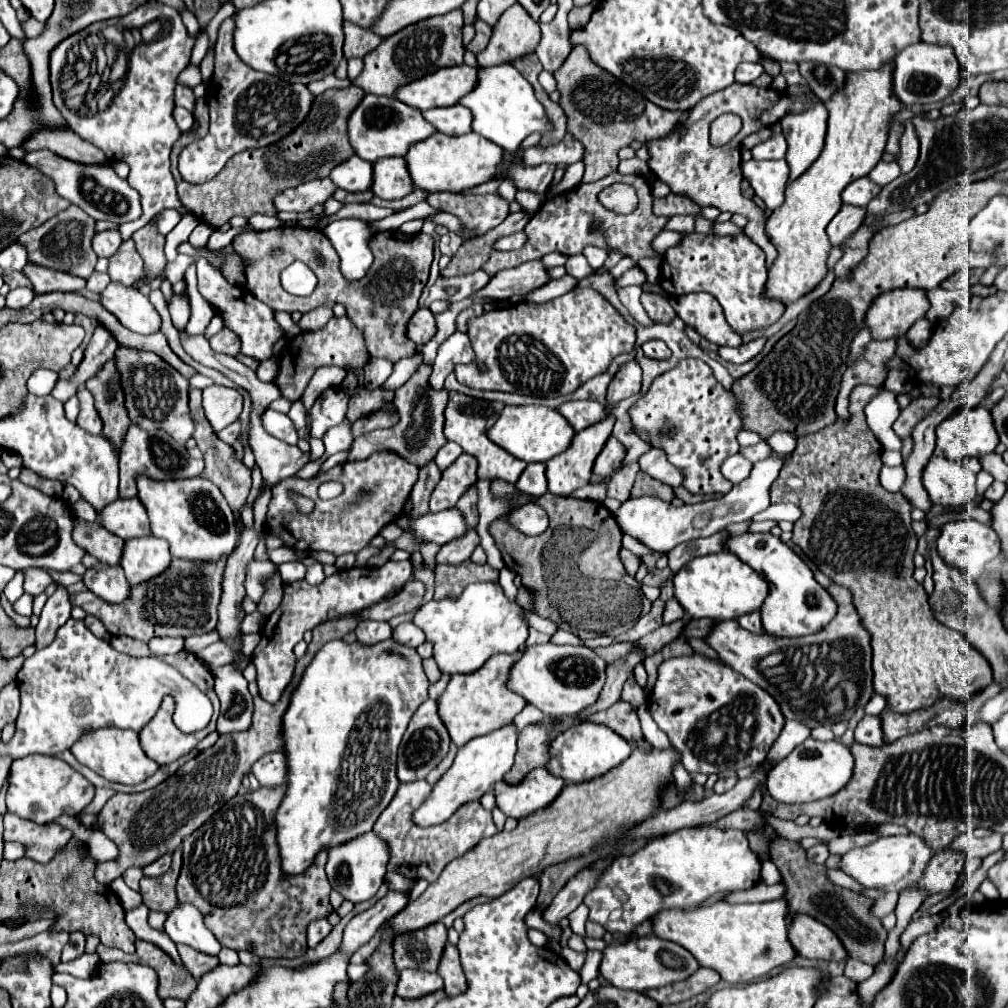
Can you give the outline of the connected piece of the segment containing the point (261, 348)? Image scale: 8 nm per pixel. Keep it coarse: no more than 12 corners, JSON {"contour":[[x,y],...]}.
{"contour":[[197,259],[197,289],[259,363],[281,327],[245,285]]}

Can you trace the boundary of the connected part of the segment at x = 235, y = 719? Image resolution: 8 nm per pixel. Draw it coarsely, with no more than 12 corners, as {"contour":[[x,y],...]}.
{"contour":[[235,663],[213,671],[217,731],[245,731],[253,699]]}

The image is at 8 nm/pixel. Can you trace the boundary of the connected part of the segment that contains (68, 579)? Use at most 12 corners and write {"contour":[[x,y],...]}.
{"contour":[[44,569],[65,587],[81,581],[79,575]]}

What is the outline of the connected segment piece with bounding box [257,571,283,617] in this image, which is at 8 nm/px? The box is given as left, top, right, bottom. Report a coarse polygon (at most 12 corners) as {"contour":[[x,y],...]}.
{"contour":[[279,571],[265,583],[257,611],[269,617],[281,603]]}

